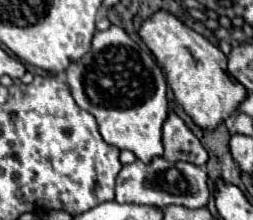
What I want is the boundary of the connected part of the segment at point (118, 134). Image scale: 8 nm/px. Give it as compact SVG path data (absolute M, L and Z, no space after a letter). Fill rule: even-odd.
M111 25L107 31L97 31L91 49L73 65L67 69L67 85L71 87L75 103L89 111L99 125L101 137L119 149L129 149L141 159L143 163L153 161L155 157L163 155L163 143L161 143L161 129L169 115L169 101L167 101L167 83L161 73L161 67L151 57L149 51L143 51L121 27Z

